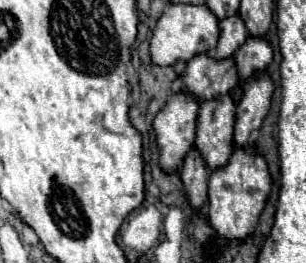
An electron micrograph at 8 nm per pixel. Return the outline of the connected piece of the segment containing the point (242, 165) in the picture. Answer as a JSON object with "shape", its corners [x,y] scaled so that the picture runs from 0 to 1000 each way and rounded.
{"shape":[[[778,570],[771,593],[778,601],[758,601],[732,639],[712,639],[686,662],[680,837],[719,905],[791,920],[830,882],[843,821],[882,738],[889,692],[869,639],[869,608],[856,593],[837,593],[830,570]]]}

